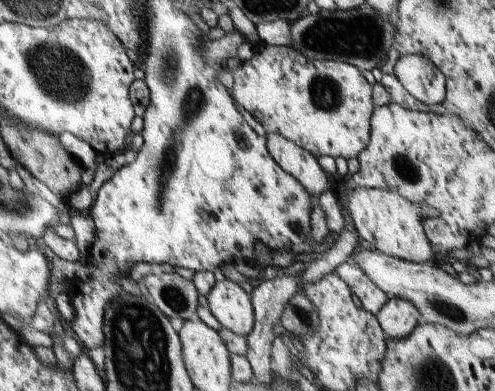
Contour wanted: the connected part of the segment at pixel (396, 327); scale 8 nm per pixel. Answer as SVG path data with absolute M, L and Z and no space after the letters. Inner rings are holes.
M389 298L376 314L385 338L408 336L420 320L420 312L404 298Z

